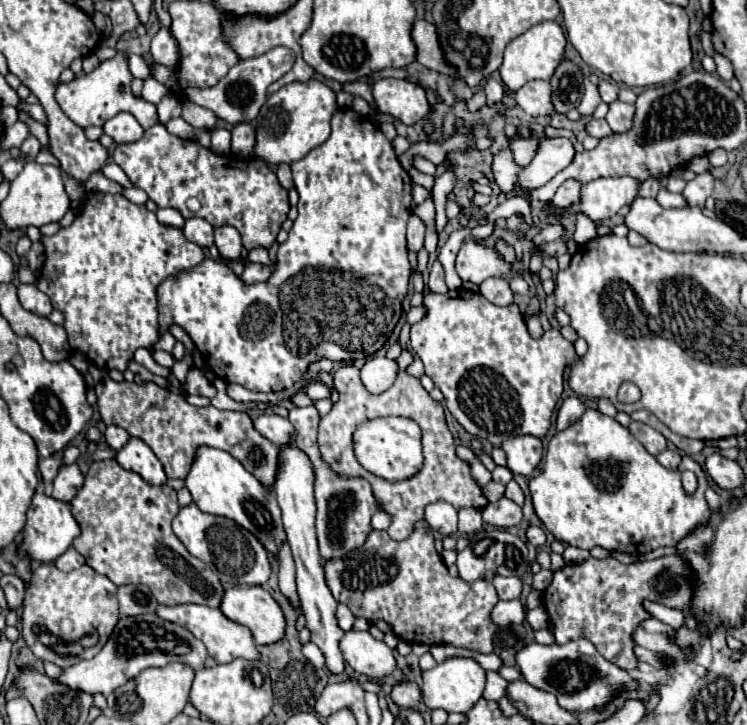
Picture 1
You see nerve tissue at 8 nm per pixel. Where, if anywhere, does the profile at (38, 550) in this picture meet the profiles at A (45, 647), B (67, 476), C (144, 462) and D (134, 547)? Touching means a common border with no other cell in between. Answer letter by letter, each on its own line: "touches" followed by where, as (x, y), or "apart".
A: touches (45, 562)
B: touches (57, 499)
C: apart
D: touches (76, 521)

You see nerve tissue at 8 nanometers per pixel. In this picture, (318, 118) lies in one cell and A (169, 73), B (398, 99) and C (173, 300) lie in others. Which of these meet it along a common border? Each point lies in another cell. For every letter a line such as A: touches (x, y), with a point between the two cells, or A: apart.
A: touches (261, 108)
B: apart
C: touches (322, 142)

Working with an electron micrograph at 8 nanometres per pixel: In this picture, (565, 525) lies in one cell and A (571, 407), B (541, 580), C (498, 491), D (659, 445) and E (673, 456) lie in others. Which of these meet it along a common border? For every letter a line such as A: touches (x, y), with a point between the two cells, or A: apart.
A: touches (574, 422)
B: apart
C: apart
D: touches (640, 442)
E: touches (667, 467)

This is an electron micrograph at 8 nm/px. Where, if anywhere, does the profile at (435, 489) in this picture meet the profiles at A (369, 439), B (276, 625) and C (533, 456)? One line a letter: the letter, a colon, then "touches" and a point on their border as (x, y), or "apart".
A: touches (379, 475)
B: apart
C: apart

